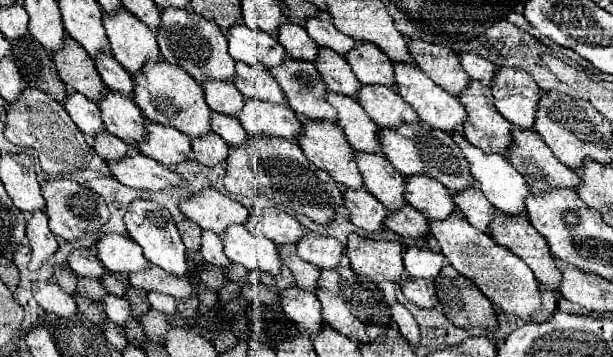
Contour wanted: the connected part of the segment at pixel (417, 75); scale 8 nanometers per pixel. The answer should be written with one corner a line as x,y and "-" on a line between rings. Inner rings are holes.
393,63
393,71
395,71
397,93
417,111
421,121
425,121
433,129
441,129
441,131
447,131
447,133
453,131
453,129
457,129
457,131
461,129
461,125
465,123
465,109
463,109
463,105
459,105
457,97
449,95
443,87
433,83
417,65

